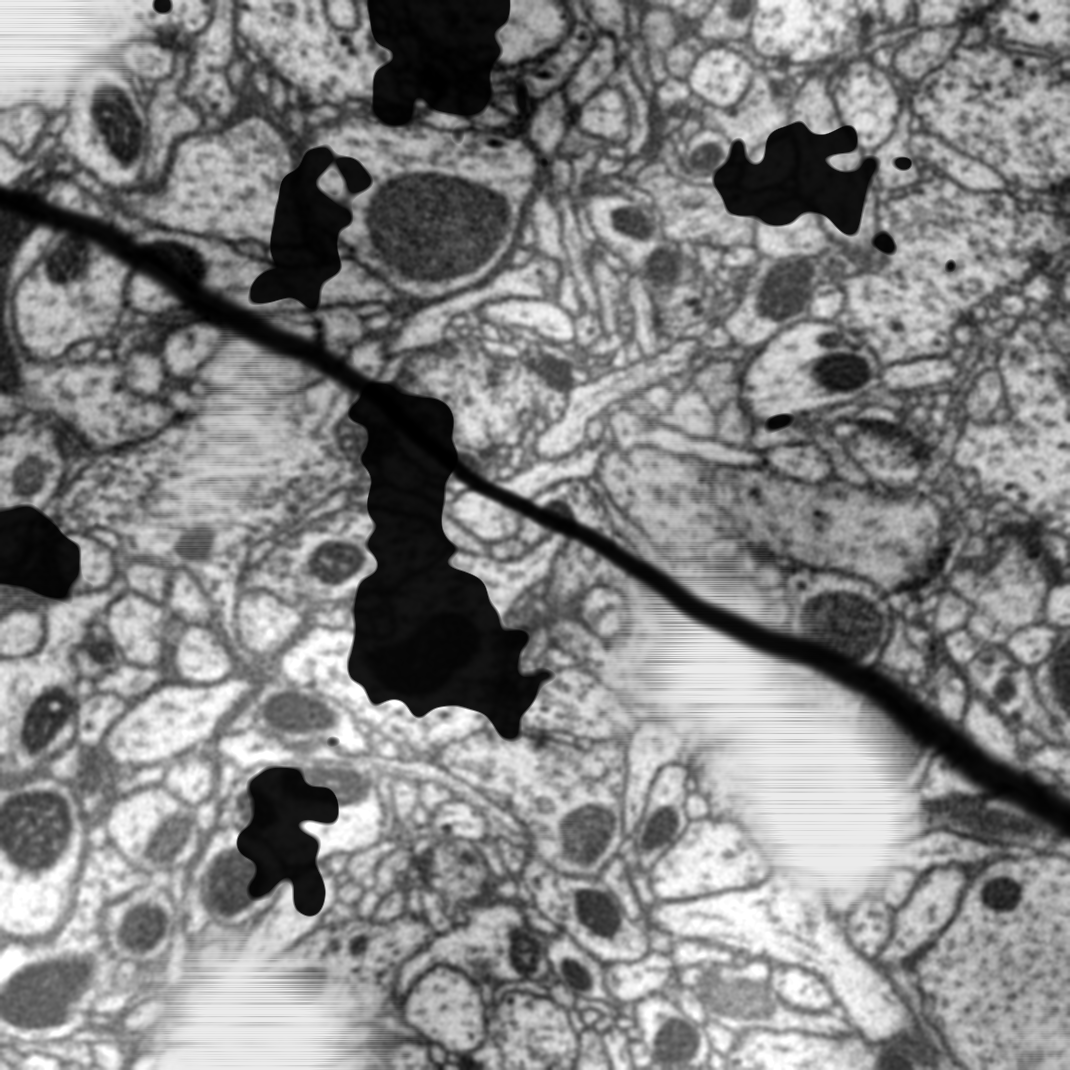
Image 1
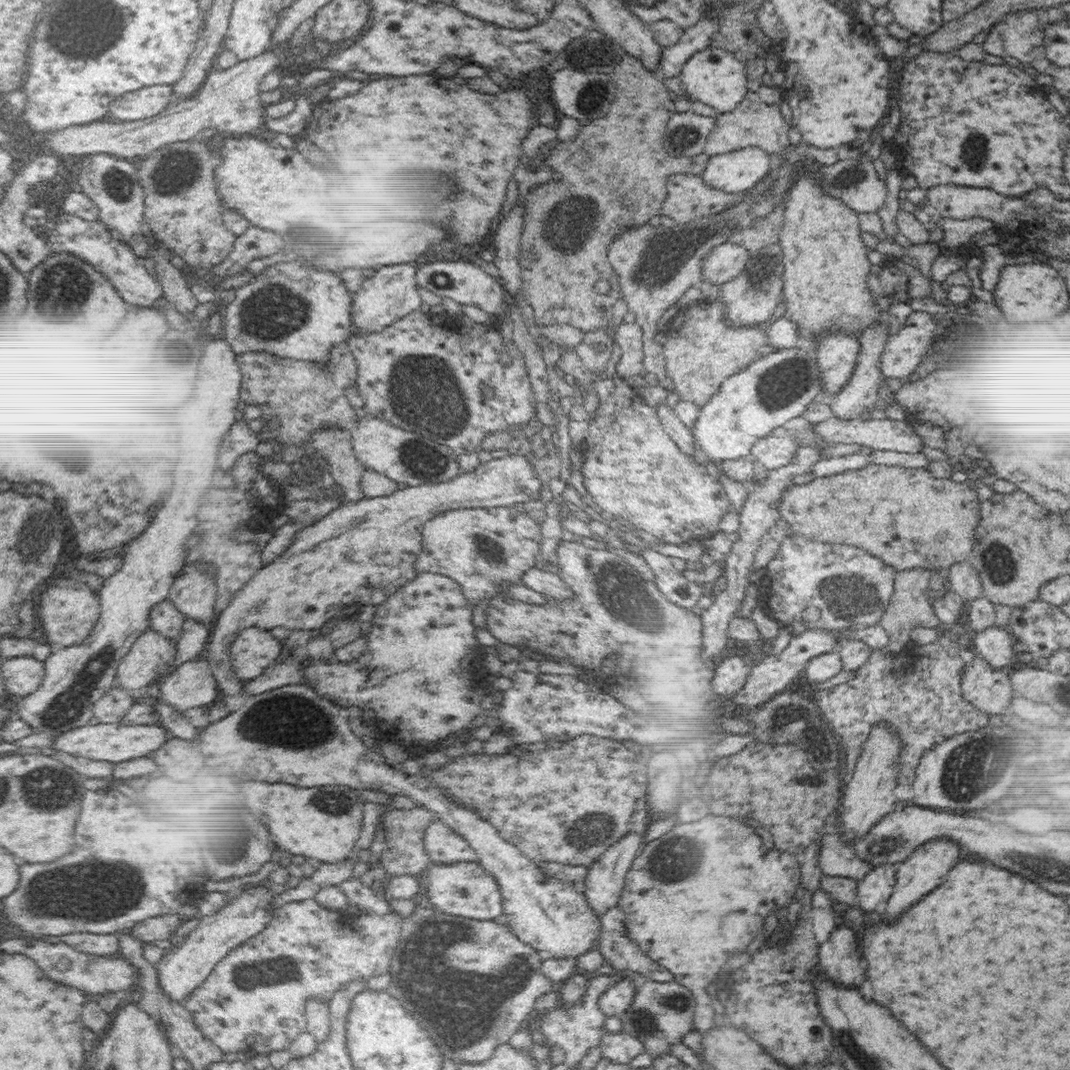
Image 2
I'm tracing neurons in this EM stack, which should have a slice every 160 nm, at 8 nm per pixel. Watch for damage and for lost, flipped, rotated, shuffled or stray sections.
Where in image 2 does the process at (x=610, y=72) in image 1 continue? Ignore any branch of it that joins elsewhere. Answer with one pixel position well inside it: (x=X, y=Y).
(x=421, y=147)

